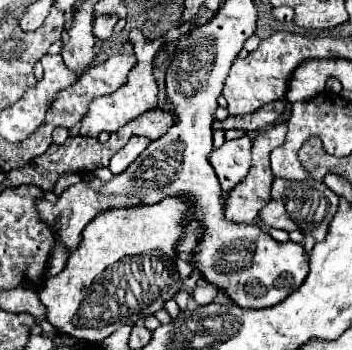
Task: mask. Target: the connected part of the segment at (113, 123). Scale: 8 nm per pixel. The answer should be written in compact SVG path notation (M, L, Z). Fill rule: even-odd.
M185 23L177 28L172 28L166 35L159 39L147 40L142 33L133 29L129 32L129 38L133 48L135 48L135 56L137 56L137 66L129 72L129 80L123 88L119 88L117 92L109 94L109 96L101 96L101 98L95 98L91 100L89 104L89 110L85 114L85 118L81 120L81 136L87 136L87 138L97 138L101 132L117 132L121 126L125 126L127 122L135 120L137 116L141 116L143 112L147 110L153 110L157 108L157 83L153 74L151 74L151 64L153 64L153 58L155 54L159 52L159 48L163 44L168 44L174 40L179 39L182 35L189 32L190 28L194 26L192 23Z

